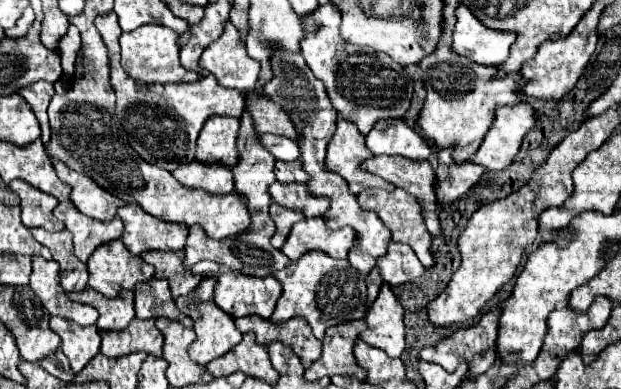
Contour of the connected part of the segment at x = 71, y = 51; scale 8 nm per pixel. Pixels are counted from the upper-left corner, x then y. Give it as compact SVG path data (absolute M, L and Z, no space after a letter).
M74 25L68 27L67 33L60 40L58 53L61 58L62 79L66 80L73 76L75 61L81 48L81 36L78 28Z

